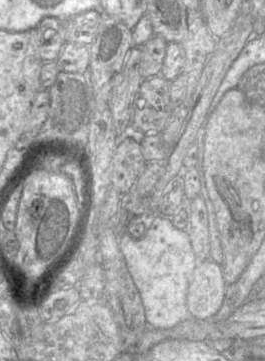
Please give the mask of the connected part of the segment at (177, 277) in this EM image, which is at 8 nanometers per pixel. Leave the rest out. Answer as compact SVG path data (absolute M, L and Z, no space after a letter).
M156 215L144 236L133 239L128 233L119 236L119 248L140 293L150 328L171 329L191 318L187 307L190 279L199 261L185 230L175 228L170 219Z

